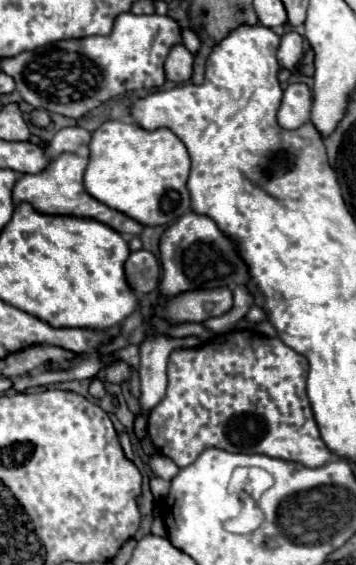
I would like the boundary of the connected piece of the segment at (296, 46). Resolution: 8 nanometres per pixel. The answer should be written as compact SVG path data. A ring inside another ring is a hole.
M285 32L281 36L281 46L277 50L277 60L281 68L295 70L303 58L303 38L297 32Z

